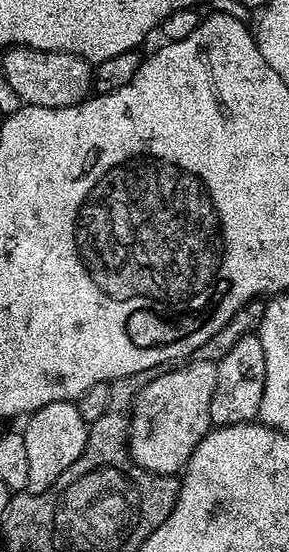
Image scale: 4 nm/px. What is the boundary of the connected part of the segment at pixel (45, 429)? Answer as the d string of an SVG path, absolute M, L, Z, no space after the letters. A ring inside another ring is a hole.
M63 399L54 401L50 405L42 405L42 409L33 411L27 416L22 434L26 441L26 454L28 455L28 491L30 493L42 493L82 457L88 440L89 423L84 420L79 406L75 402Z

